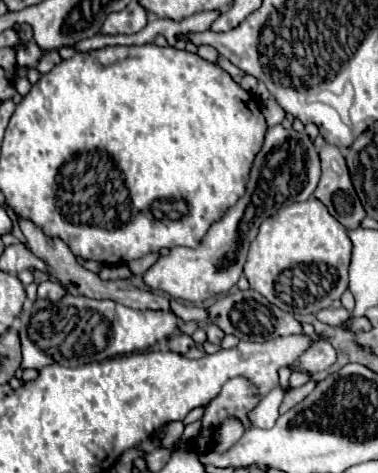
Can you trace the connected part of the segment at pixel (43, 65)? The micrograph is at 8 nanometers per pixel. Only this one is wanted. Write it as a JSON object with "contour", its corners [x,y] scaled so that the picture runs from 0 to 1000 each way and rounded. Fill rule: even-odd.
{"contour":[[[119,110],[103,127],[98,127],[98,135],[87,140],[103,156],[124,156],[140,140],[151,140],[161,131],[161,118],[156,118],[156,110]]]}

